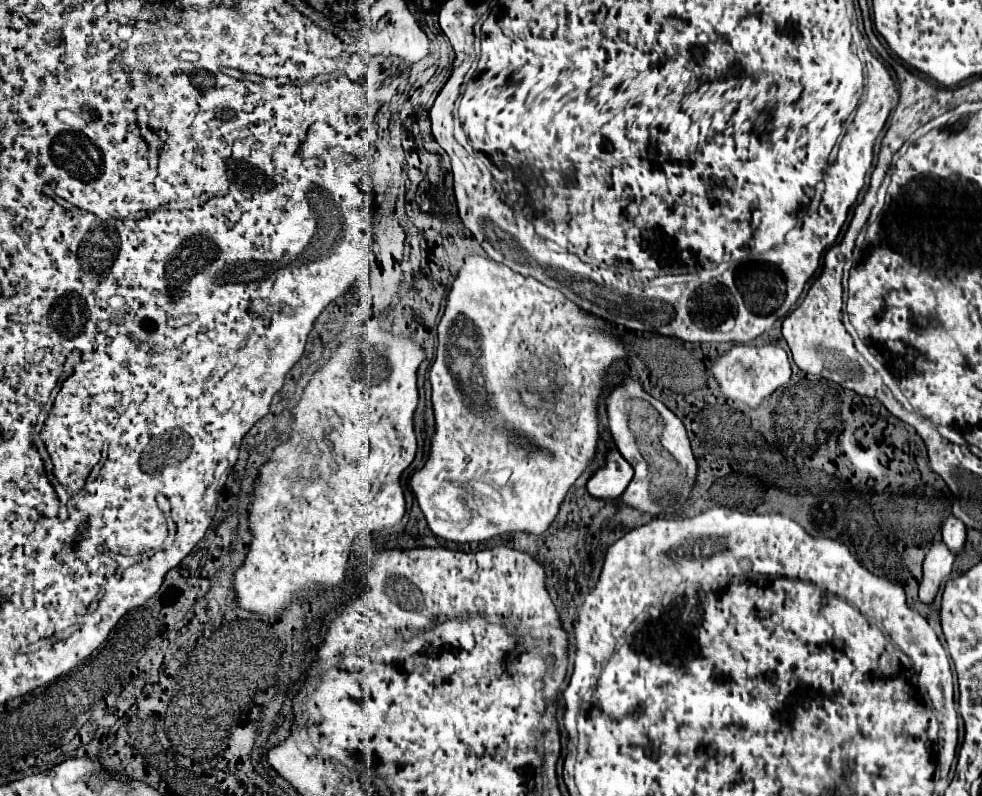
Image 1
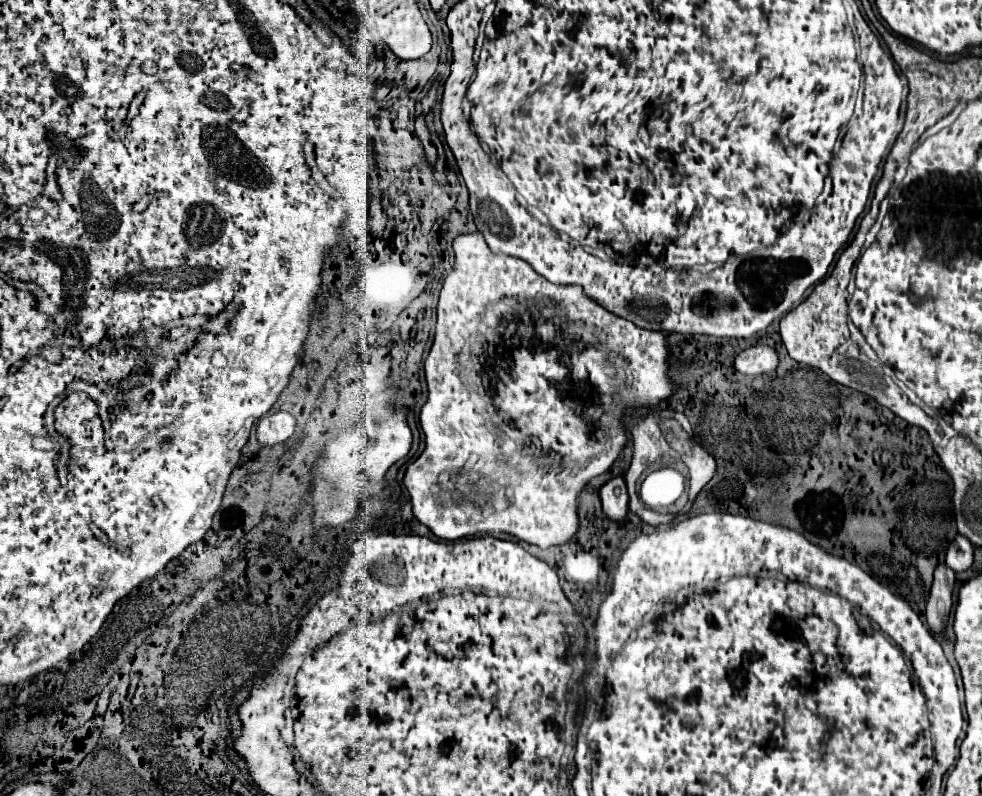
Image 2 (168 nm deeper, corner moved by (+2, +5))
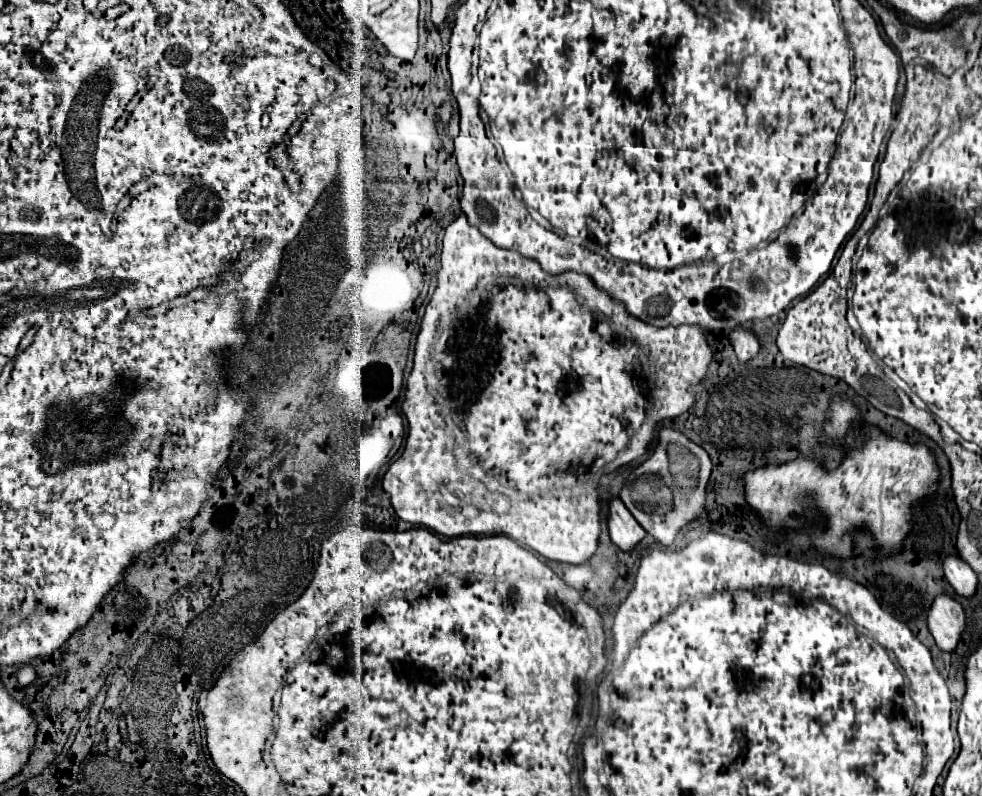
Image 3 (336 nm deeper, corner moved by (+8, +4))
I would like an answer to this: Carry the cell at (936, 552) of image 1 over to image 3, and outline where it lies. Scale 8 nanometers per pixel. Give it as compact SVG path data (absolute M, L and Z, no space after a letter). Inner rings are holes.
M942 593L934 599L928 611L928 631L932 633L936 645L942 651L954 651L964 629L964 623L964 609L952 595Z

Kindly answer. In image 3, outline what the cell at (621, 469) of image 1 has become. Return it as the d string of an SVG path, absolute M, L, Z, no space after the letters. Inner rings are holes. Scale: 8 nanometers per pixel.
M612 497L608 501L608 531L610 539L622 551L630 551L646 535L646 531L638 525L638 521L630 515L630 511L618 497Z

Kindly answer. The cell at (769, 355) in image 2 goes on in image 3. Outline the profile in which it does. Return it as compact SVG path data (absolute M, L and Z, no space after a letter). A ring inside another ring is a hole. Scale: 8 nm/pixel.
M738 327L736 331L730 333L730 343L732 343L732 347L734 347L740 363L746 363L752 357L756 357L758 349L760 349L758 339L754 337L754 333L750 333L750 331L742 329L742 327Z

